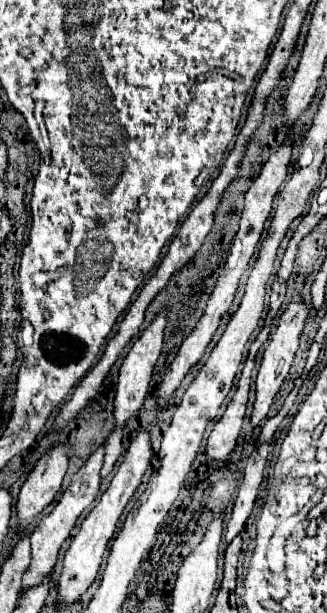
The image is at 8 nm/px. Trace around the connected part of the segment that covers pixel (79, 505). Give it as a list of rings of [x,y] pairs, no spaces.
[[[101,443],[97,447],[97,451],[93,451],[89,455],[89,459],[83,463],[83,467],[71,477],[71,483],[67,485],[67,489],[61,493],[57,505],[53,507],[53,511],[49,515],[45,515],[35,531],[31,533],[31,567],[27,569],[27,573],[23,575],[23,589],[37,585],[55,565],[57,561],[57,553],[61,549],[61,545],[65,543],[65,539],[71,535],[71,529],[75,527],[75,521],[79,519],[79,515],[95,501],[97,493],[99,493],[99,485],[101,485],[101,467],[103,467],[103,457],[105,457],[105,443]]]

